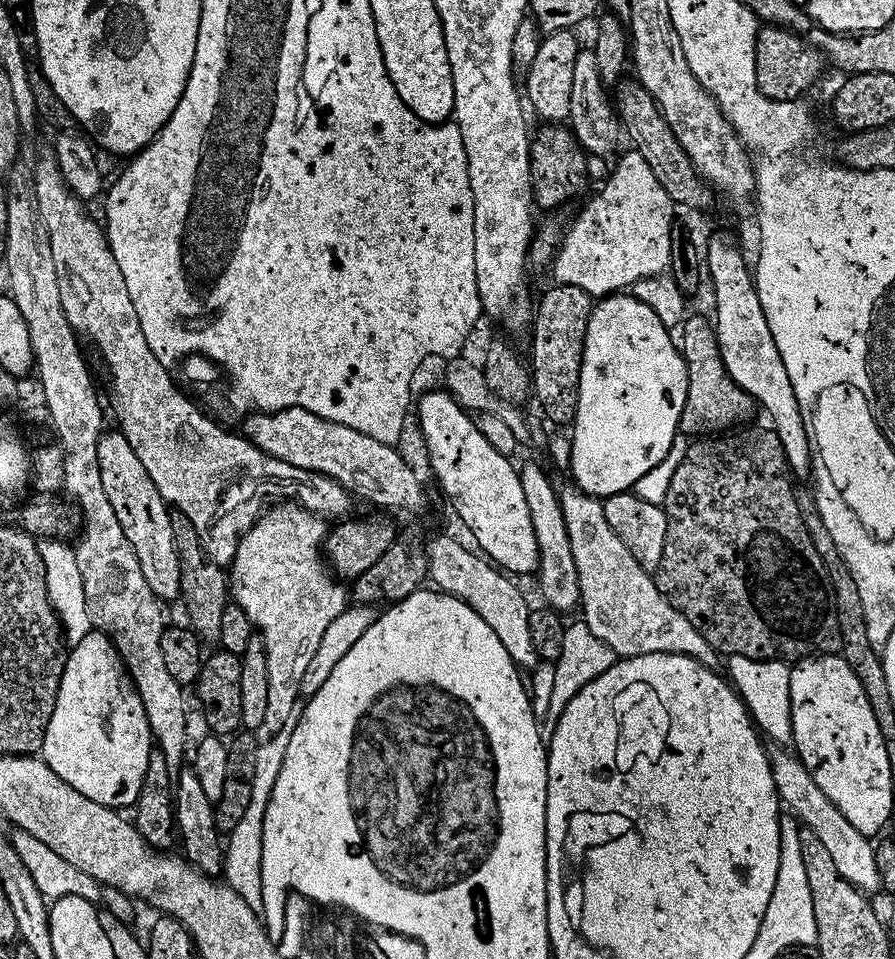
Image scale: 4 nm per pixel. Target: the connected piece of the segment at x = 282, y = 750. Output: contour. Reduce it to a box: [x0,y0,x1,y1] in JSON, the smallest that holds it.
[222,715,297,914]

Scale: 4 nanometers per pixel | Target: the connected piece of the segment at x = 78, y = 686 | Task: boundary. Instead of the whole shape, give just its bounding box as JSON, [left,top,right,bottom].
[42,630,154,810]

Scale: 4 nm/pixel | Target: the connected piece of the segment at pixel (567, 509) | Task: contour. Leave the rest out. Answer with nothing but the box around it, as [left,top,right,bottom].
[558,486,718,668]

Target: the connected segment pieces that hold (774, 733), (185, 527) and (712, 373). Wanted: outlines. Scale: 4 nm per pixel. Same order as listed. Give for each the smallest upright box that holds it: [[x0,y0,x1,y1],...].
[[727,656,792,746],[172,511,230,641],[679,313,758,438]]

